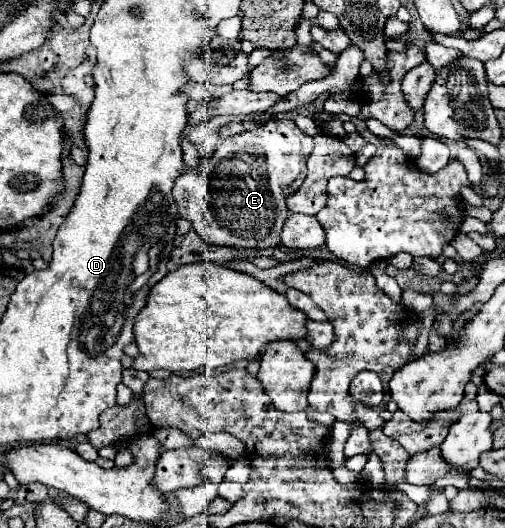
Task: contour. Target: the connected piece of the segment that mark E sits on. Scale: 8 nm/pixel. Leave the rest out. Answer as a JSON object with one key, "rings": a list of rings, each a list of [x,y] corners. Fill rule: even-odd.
{"rings":[[[267,119],[255,129],[227,137],[211,157],[201,161],[199,171],[183,171],[173,185],[179,215],[193,223],[193,229],[209,245],[229,245],[237,249],[247,247],[277,247],[281,243],[281,229],[289,217],[285,195],[301,187],[307,173],[307,157],[313,141],[289,119]]]}

